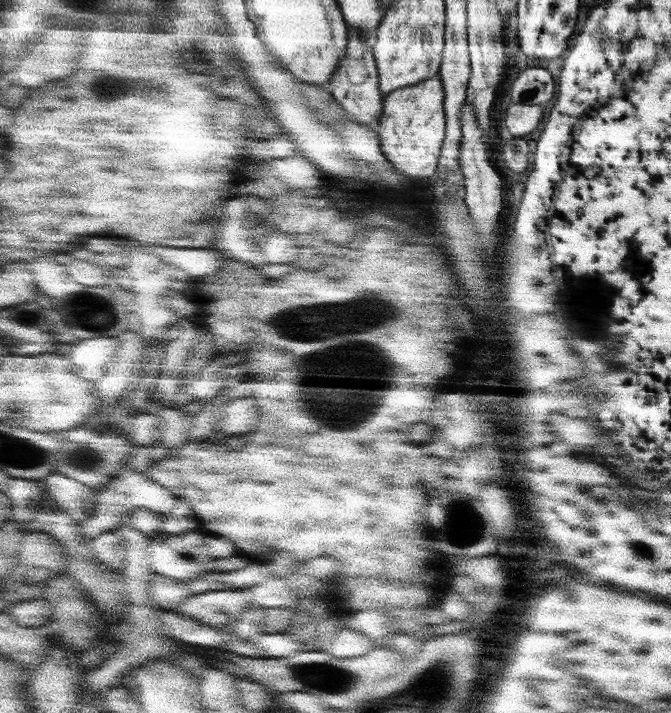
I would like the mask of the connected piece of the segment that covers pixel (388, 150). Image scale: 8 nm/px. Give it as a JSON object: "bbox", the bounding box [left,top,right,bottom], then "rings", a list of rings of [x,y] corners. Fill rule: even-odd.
{"bbox":[376,74,445,181],"rings":[[[439,74],[414,86],[394,90],[383,98],[382,115],[376,127],[386,161],[408,178],[437,181],[441,146],[445,138],[444,88]]]}

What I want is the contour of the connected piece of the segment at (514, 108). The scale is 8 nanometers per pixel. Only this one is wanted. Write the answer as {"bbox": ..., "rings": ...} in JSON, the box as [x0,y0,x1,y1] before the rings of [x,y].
{"bbox":[502,104,544,137],"rings":[[[510,104],[505,114],[502,126],[512,136],[520,137],[536,130],[538,122],[542,120],[544,108],[532,104]]]}

